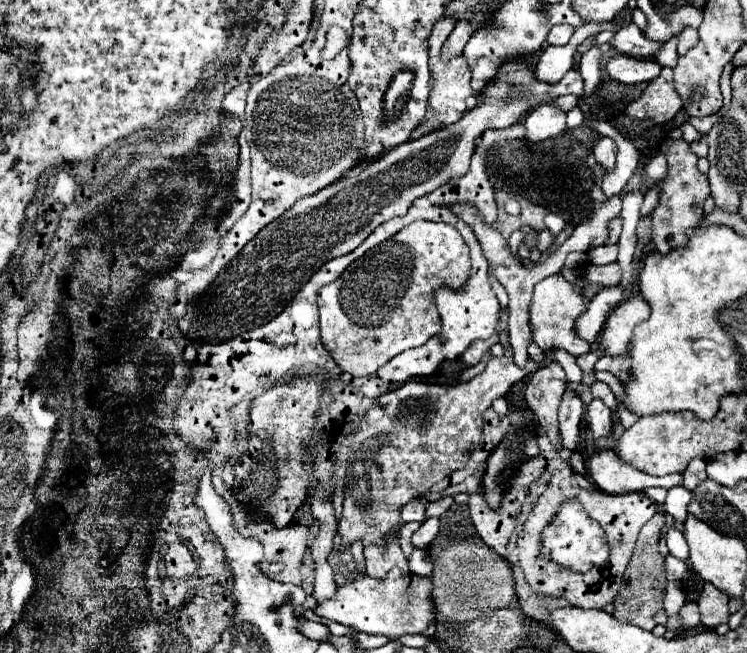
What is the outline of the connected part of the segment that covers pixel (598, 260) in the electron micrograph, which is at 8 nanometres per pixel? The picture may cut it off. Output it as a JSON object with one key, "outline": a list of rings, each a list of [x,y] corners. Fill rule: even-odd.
{"outline":[[[603,245],[603,247],[595,247],[591,251],[587,251],[589,263],[593,265],[605,265],[611,261],[617,261],[617,245]]]}

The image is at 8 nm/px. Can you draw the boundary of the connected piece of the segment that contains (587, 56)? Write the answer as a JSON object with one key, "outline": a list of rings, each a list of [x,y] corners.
{"outline":[[[593,45],[593,49],[581,53],[581,63],[579,63],[579,73],[585,81],[585,89],[595,89],[599,85],[599,61],[601,61],[601,51],[597,45]]]}

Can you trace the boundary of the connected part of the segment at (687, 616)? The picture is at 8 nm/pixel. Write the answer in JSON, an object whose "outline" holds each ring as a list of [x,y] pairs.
{"outline":[[[685,601],[685,605],[679,609],[679,617],[681,617],[681,625],[683,629],[690,630],[697,627],[701,623],[699,619],[699,609],[695,601]]]}

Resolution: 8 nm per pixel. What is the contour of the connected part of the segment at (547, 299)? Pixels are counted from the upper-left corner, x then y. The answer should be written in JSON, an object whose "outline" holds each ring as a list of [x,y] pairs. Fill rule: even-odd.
{"outline":[[[551,275],[547,279],[543,279],[541,283],[535,285],[535,293],[533,293],[533,301],[531,301],[531,325],[533,325],[533,341],[541,347],[541,349],[551,349],[551,347],[561,347],[567,353],[579,357],[583,353],[589,351],[589,345],[579,339],[573,331],[575,319],[585,311],[585,303],[581,299],[581,293],[571,287],[563,275]]]}

